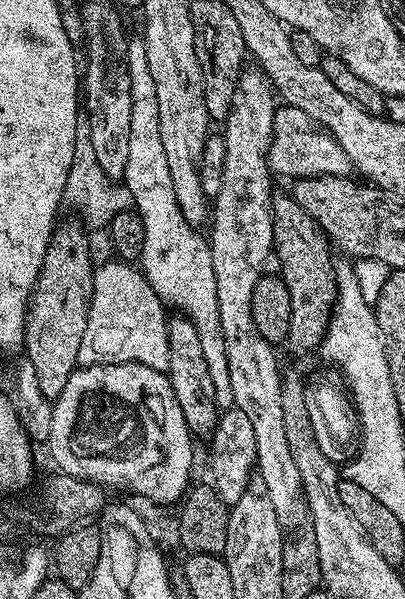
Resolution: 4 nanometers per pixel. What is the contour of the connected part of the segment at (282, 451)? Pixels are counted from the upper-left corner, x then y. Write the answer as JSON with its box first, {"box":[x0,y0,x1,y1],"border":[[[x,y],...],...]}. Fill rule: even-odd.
{"box":[207,68,307,532],"border":[[[246,68],[242,70],[239,76],[239,84],[235,88],[235,96],[231,96],[231,112],[225,118],[223,123],[223,137],[226,144],[226,156],[223,161],[222,188],[220,188],[216,197],[211,202],[211,223],[213,227],[207,230],[207,241],[209,243],[209,251],[211,252],[211,260],[215,264],[215,292],[219,296],[219,324],[223,332],[223,344],[227,352],[227,373],[231,375],[231,396],[233,397],[233,406],[236,409],[247,412],[247,420],[251,420],[251,428],[255,432],[255,452],[257,453],[257,461],[255,463],[256,473],[263,480],[263,484],[267,484],[267,496],[271,496],[271,504],[275,507],[275,516],[279,524],[286,531],[293,532],[298,528],[304,527],[307,522],[307,507],[303,501],[301,492],[301,481],[299,480],[299,468],[295,468],[295,459],[291,457],[291,447],[287,444],[287,427],[283,424],[283,404],[281,403],[281,380],[283,377],[282,367],[277,367],[277,354],[274,343],[263,340],[263,336],[259,336],[259,332],[255,328],[255,320],[251,316],[251,292],[255,292],[255,284],[261,279],[263,271],[266,269],[265,261],[270,261],[271,251],[273,248],[273,199],[275,191],[273,191],[274,179],[271,177],[269,169],[269,145],[271,144],[271,136],[273,135],[273,112],[275,109],[275,91],[269,82],[269,77],[265,75],[260,68]]]}

